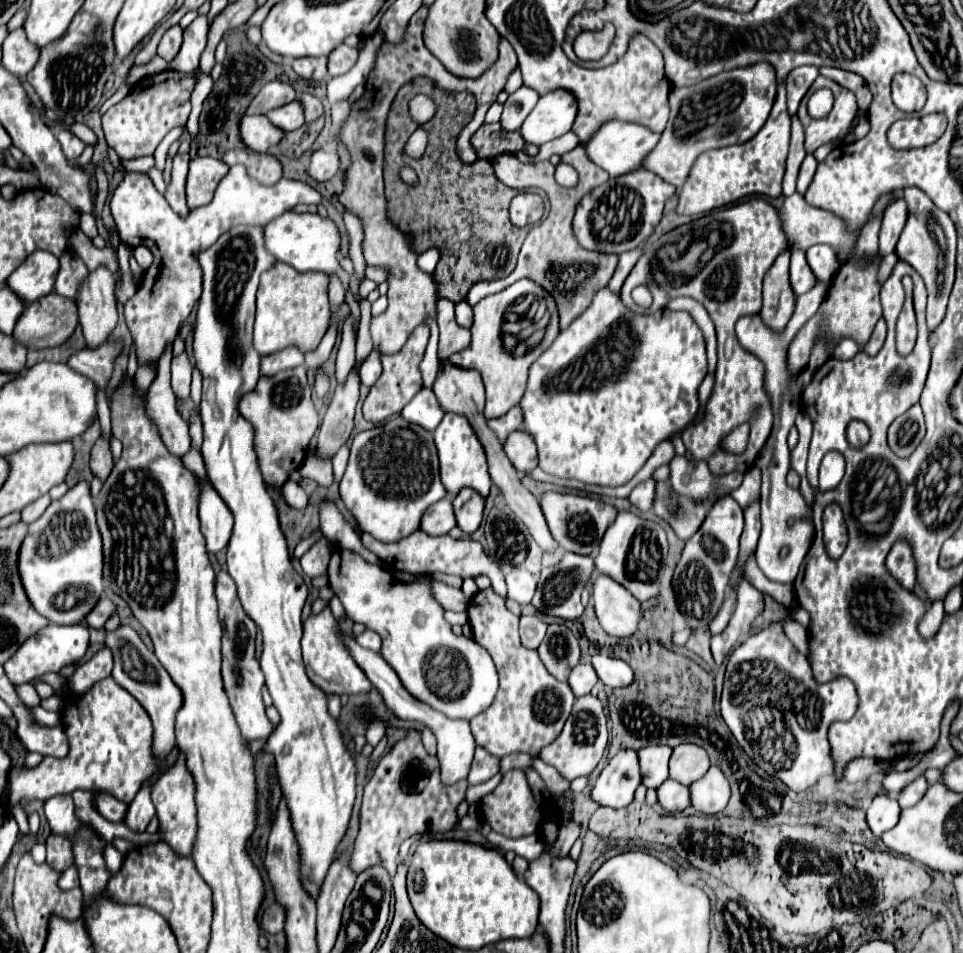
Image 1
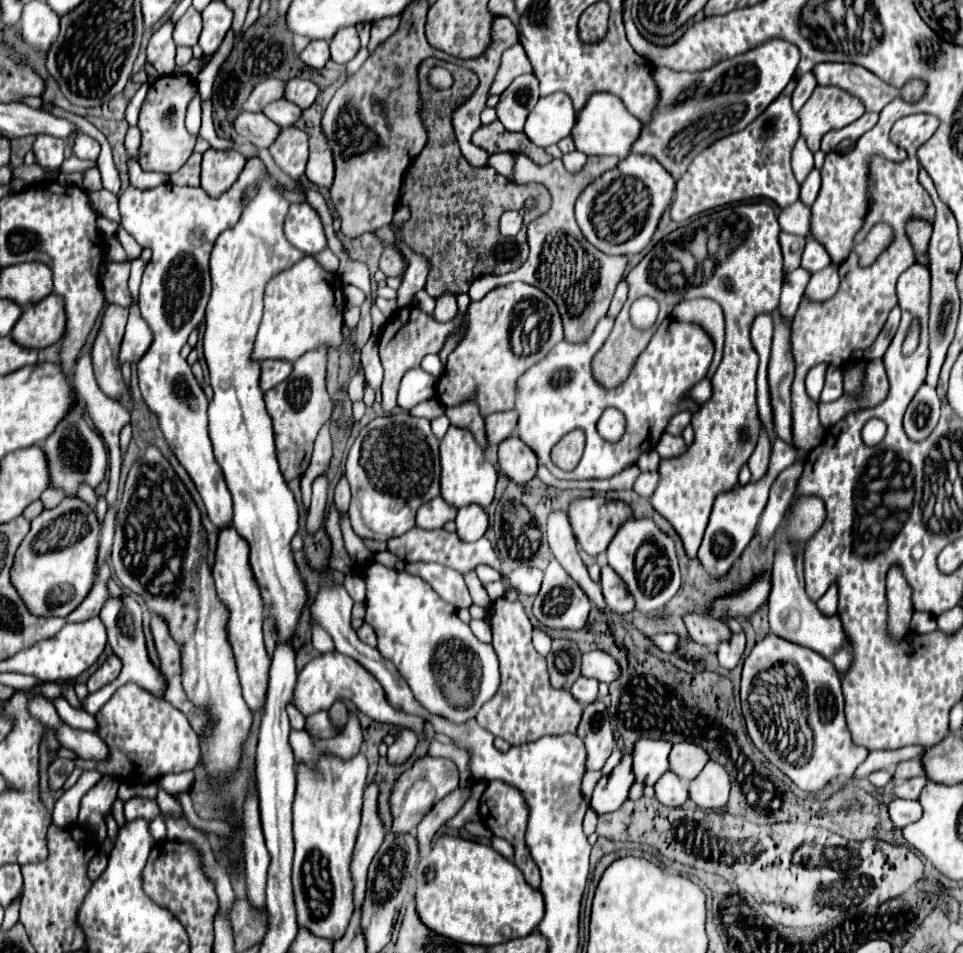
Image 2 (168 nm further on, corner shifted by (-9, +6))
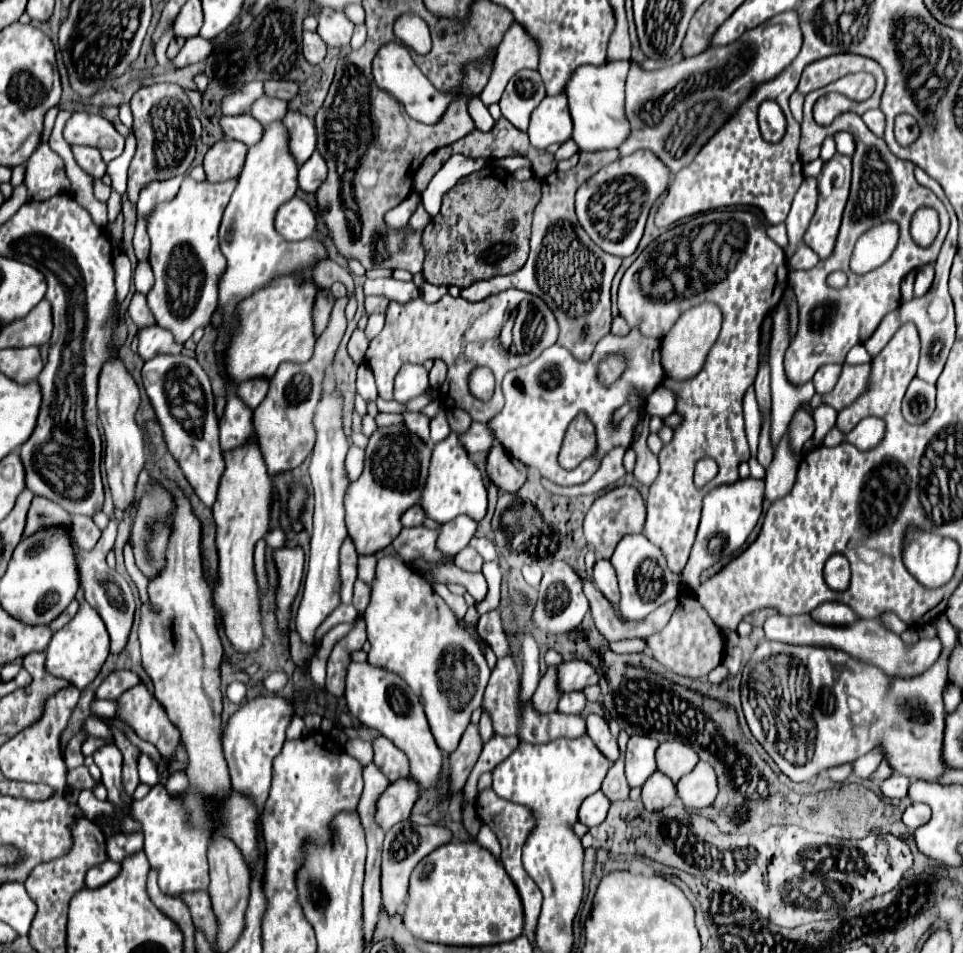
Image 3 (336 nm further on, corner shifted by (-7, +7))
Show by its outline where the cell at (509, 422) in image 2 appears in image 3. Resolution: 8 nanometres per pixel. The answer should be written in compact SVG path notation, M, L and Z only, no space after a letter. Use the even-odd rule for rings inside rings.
M472 423L470 429L458 437L470 455L488 451L494 445L494 433L490 431L488 423Z

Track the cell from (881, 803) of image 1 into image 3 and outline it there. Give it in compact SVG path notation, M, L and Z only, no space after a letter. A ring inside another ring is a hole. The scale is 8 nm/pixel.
M912 803L910 807L906 807L906 811L902 813L902 821L908 829L916 829L920 825L924 825L930 819L930 807L926 807L924 803Z

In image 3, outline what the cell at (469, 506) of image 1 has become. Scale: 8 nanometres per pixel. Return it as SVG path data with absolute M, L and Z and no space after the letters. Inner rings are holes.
M460 515L460 517L444 523L440 527L438 547L442 547L442 551L446 551L448 555L460 553L470 543L470 539L476 535L476 527L478 527L478 523L474 519L470 519L468 515Z

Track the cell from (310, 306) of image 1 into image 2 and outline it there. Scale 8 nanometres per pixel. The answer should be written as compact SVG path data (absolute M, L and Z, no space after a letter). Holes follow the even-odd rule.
M306 256L266 284L264 316L254 342L252 360L294 362L298 356L320 344L328 344L330 348L342 346L342 310L344 292L340 276L326 272L314 258Z

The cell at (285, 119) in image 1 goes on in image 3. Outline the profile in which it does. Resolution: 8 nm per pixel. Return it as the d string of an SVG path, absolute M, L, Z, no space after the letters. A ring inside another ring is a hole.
M262 97L254 103L252 107L252 115L264 123L264 125L270 125L274 121L282 121L284 115L286 115L286 109L288 109L288 103L282 101L282 99L276 99L276 97Z

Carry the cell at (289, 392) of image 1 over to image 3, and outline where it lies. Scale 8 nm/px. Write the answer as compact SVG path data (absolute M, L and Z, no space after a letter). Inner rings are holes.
M346 297L334 301L330 321L316 341L312 359L306 363L290 363L290 361L282 363L274 373L274 377L270 379L270 391L266 399L260 403L258 409L254 409L254 429L258 435L258 445L266 461L268 473L272 477L300 467L314 449L316 443L314 411L322 399L322 381L326 375L326 367L332 363L340 339L346 331L346 317L344 317L346 303L348 303Z

